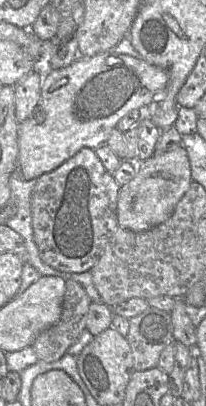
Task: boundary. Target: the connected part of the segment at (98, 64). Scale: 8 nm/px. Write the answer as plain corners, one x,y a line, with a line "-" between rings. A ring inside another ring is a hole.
112,49
88,58
78,58
70,65
51,69
41,84
41,95
32,115
18,125
18,158
25,180
38,179
42,174
59,167
83,147
96,149
106,144
118,121
133,109
146,107
164,94
168,85
167,72
141,57
118,54

